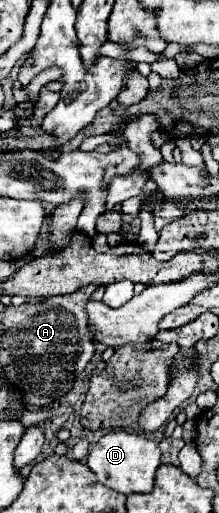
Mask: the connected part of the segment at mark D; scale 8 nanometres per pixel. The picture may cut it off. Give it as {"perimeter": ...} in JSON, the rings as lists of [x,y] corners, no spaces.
{"perimeter":[[[110,431],[90,449],[88,467],[106,487],[114,491],[120,491],[124,495],[150,493],[154,489],[156,469],[160,467],[160,447],[154,441],[136,433]]]}

